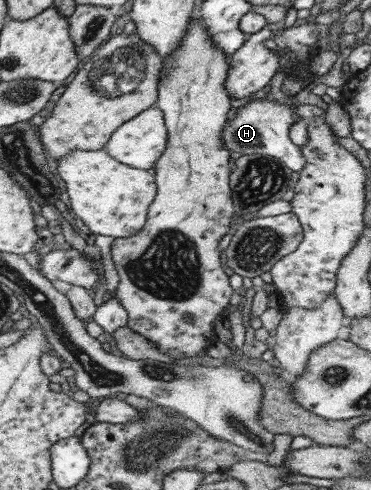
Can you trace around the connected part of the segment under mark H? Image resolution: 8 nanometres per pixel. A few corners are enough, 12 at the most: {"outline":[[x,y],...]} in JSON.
{"outline":[[246,100],[221,130],[234,156],[265,155],[300,172],[304,157],[288,139],[314,105]]}

